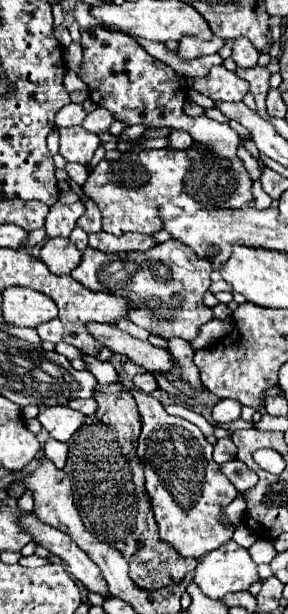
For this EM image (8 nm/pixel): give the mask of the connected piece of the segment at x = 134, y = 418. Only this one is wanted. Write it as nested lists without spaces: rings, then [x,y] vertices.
[[[98,393],[94,397],[98,401],[98,411],[86,417],[86,423],[70,437],[68,441],[68,461],[64,465],[64,473],[72,481],[74,491],[74,505],[80,513],[80,519],[96,539],[112,545],[118,549],[130,565],[130,579],[146,591],[156,591],[168,585],[178,585],[188,571],[196,567],[196,559],[182,559],[174,547],[158,535],[158,525],[154,519],[154,511],[150,505],[150,497],[146,495],[144,487],[144,467],[136,455],[138,437],[142,431],[142,421],[134,397],[130,393]]]

